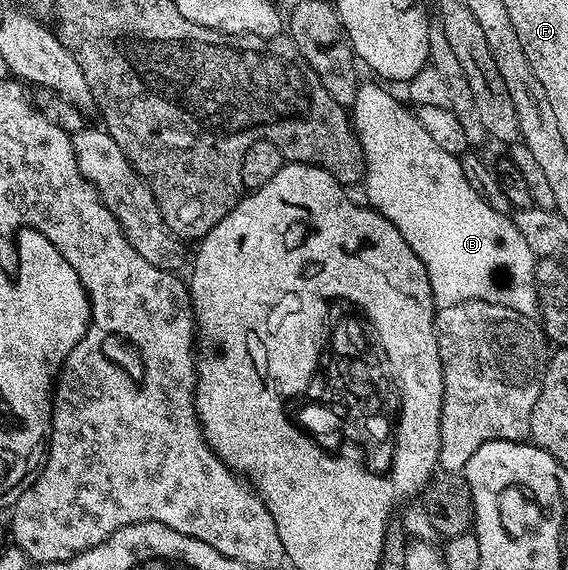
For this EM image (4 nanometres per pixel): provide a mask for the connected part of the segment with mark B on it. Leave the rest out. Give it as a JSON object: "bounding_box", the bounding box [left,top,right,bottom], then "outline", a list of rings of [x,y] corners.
{"bounding_box":[351,81,537,317],"outline":[[[372,81],[373,83],[362,82],[356,93],[356,100],[351,108],[351,117],[354,124],[354,131],[357,132],[361,148],[365,154],[365,178],[363,180],[363,188],[365,187],[365,195],[368,206],[377,211],[383,217],[387,217],[387,221],[391,221],[391,225],[395,225],[395,229],[399,229],[399,233],[403,233],[403,241],[407,241],[407,245],[411,245],[411,249],[415,253],[415,257],[421,262],[424,268],[424,278],[428,284],[428,294],[431,296],[432,302],[438,308],[450,307],[451,305],[459,305],[463,301],[487,301],[488,303],[498,303],[499,305],[507,305],[507,309],[515,309],[515,313],[523,313],[524,315],[533,317],[537,315],[537,294],[535,293],[535,265],[537,259],[531,253],[527,241],[523,241],[523,233],[519,233],[519,229],[513,223],[512,218],[508,214],[501,214],[483,201],[471,189],[467,183],[467,179],[463,175],[461,168],[461,160],[456,155],[447,153],[444,149],[439,149],[439,145],[435,145],[434,139],[428,134],[427,129],[423,128],[420,118],[408,107],[403,107],[400,101],[387,90],[383,89],[382,84]]]}

